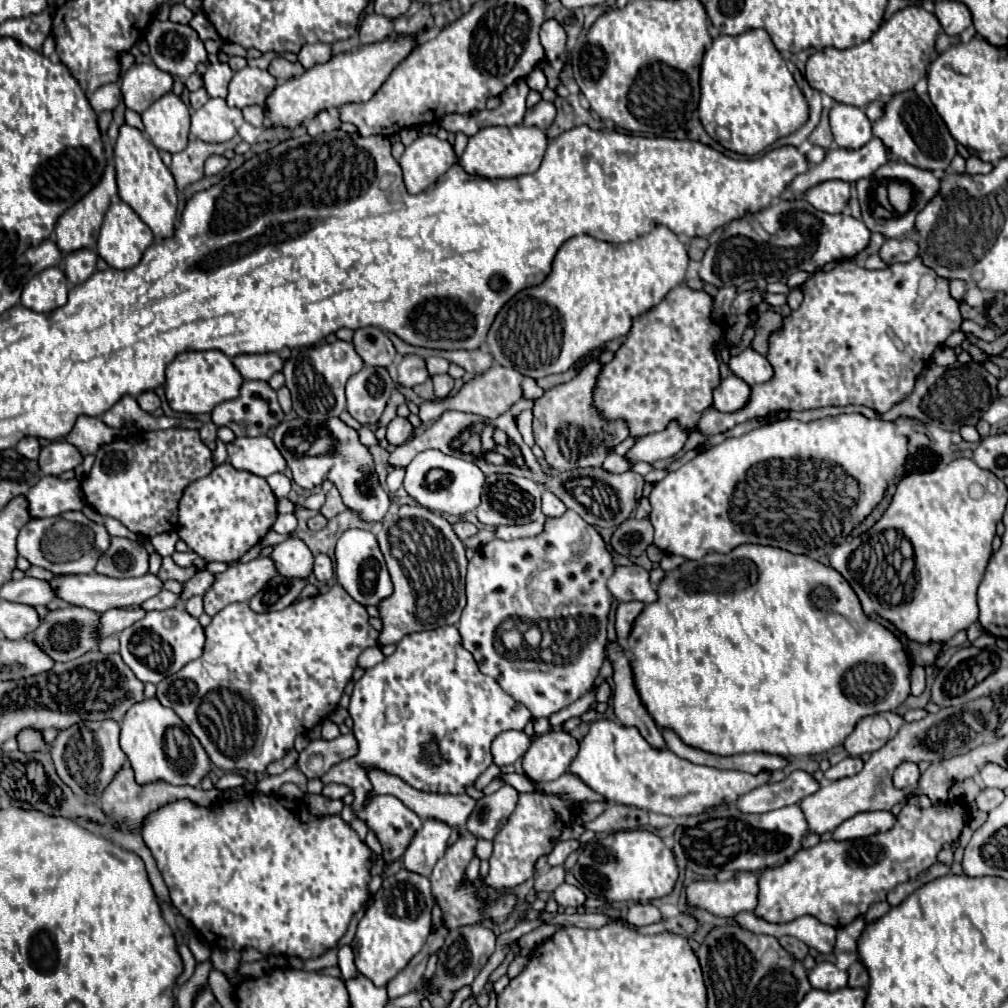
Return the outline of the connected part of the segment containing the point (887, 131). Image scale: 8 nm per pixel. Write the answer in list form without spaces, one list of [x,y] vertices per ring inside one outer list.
[[[915,90],[891,96],[885,102],[883,116],[873,122],[873,136],[877,136],[895,158],[921,168],[921,170],[947,170],[951,166],[957,142],[951,138],[945,122],[933,108],[927,96],[919,96]]]

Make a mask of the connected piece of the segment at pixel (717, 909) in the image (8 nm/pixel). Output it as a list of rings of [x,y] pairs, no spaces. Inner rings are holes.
[[[741,870],[725,882],[695,880],[685,894],[689,908],[703,908],[715,916],[733,918],[737,912],[751,912],[757,906],[757,874]]]

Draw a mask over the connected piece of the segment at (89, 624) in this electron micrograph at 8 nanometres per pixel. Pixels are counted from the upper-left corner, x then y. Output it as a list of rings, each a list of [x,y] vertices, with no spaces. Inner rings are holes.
[[[69,606],[69,608],[59,608],[59,610],[49,610],[47,616],[41,620],[39,628],[29,634],[29,638],[53,660],[53,662],[71,662],[75,658],[85,656],[87,652],[93,652],[99,648],[101,638],[99,638],[99,618],[101,612],[89,610],[89,608],[79,608],[79,606]]]

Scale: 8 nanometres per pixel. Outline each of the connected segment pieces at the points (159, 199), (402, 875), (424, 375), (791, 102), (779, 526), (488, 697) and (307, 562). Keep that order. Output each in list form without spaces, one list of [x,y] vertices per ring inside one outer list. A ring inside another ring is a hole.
[[[121,126],[117,146],[115,146],[115,170],[117,170],[117,188],[119,198],[127,202],[141,220],[151,228],[157,240],[171,238],[175,234],[175,220],[177,220],[177,186],[171,170],[163,164],[157,148],[145,138],[143,132]]]
[[[401,868],[385,878],[373,904],[367,908],[357,926],[353,940],[357,970],[375,986],[385,986],[391,978],[395,978],[423,948],[431,932],[431,908],[431,886],[425,876]]]
[[[409,354],[405,356],[399,366],[399,384],[401,386],[417,386],[417,384],[423,384],[427,378],[429,378],[429,372],[427,372],[427,366],[425,366],[425,358],[417,356],[417,354]]]
[[[747,30],[739,36],[719,36],[713,40],[713,46],[705,52],[703,56],[703,62],[701,62],[701,100],[699,100],[699,118],[701,118],[701,124],[705,126],[707,134],[711,138],[717,138],[719,143],[727,150],[731,152],[737,152],[737,154],[745,154],[745,156],[755,156],[759,152],[763,152],[767,146],[771,146],[775,140],[783,138],[783,136],[789,136],[791,132],[795,132],[797,128],[801,128],[807,118],[809,118],[809,106],[807,106],[807,100],[803,96],[803,92],[797,88],[795,80],[793,80],[793,74],[787,70],[787,64],[785,60],[781,58],[781,54],[777,52],[777,48],[773,46],[769,34],[765,30]]]
[[[839,414],[807,424],[789,418],[765,424],[697,454],[691,462],[653,486],[649,500],[653,508],[655,546],[663,552],[669,548],[671,554],[689,560],[699,560],[705,552],[725,554],[741,544],[775,546],[823,560],[881,502],[887,486],[903,468],[905,458],[907,438],[895,432],[895,424],[877,418],[869,420],[861,414]],[[839,468],[849,476],[851,488],[839,482]],[[843,496],[853,496],[855,500],[839,502]]]
[[[455,626],[435,628],[435,630],[423,630],[413,632],[405,636],[397,650],[385,658],[381,664],[369,668],[363,678],[355,682],[349,714],[353,718],[353,736],[359,744],[359,750],[355,756],[335,764],[325,776],[321,776],[323,786],[329,784],[345,784],[353,790],[353,814],[367,824],[371,832],[375,832],[377,840],[383,848],[383,862],[385,866],[391,866],[395,860],[399,860],[405,852],[405,848],[411,844],[413,836],[421,830],[423,820],[395,796],[375,796],[365,806],[365,796],[371,792],[371,770],[383,770],[387,774],[393,774],[401,778],[405,784],[413,786],[421,792],[433,792],[433,794],[465,794],[465,788],[473,786],[475,780],[493,764],[491,756],[491,742],[507,730],[523,730],[531,720],[531,712],[527,706],[517,702],[513,696],[509,696],[491,676],[485,676],[473,654],[463,648],[463,638]]]
[[[289,538],[277,544],[271,552],[273,562],[277,564],[277,572],[285,578],[307,580],[313,570],[313,554],[307,544],[299,538]]]

